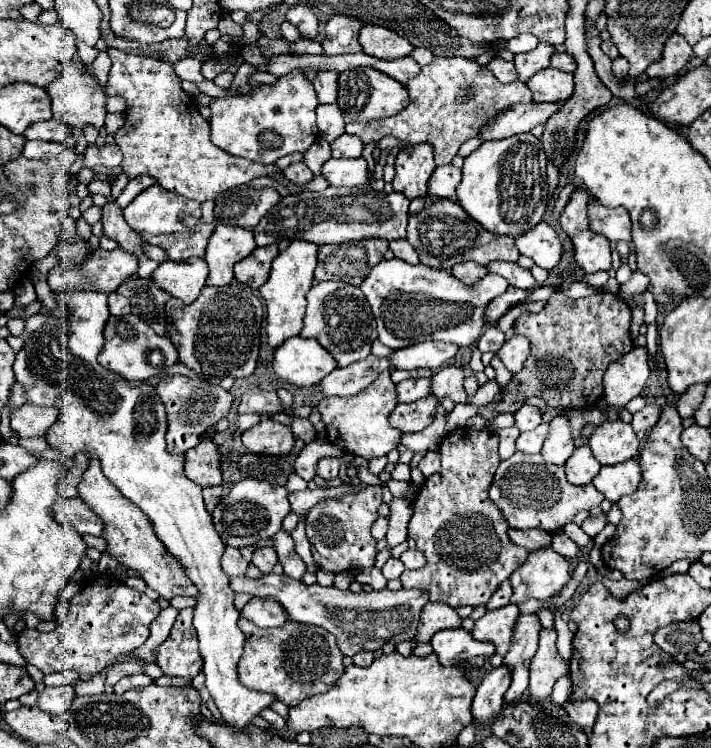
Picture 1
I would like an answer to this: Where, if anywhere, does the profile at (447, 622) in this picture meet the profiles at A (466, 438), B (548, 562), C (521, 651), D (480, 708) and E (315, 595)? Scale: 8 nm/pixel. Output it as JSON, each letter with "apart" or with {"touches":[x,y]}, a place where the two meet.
{"A":{"touches":[443,602]},"B":"apart","C":"apart","D":"apart","E":{"touches":[417,621]}}

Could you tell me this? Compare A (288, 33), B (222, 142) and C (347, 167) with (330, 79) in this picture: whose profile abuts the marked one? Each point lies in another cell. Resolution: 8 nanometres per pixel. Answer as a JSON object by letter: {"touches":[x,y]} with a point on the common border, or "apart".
{"A":"apart","B":{"touches":[315,91]},"C":"apart"}

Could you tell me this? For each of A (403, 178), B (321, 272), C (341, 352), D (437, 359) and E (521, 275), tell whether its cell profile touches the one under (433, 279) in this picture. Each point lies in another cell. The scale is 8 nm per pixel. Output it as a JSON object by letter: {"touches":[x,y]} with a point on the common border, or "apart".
{"A":"apart","B":{"touches":[370,271]},"C":{"touches":[371,310]},"D":{"touches":[429,340]},"E":{"touches":[501,276]}}

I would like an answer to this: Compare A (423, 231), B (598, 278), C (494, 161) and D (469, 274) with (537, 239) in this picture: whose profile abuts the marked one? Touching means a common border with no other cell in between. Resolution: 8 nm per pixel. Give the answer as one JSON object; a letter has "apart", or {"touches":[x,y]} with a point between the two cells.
{"A":{"touches":[516,246]},"B":"apart","C":{"touches":[530,229]},"D":"apart"}

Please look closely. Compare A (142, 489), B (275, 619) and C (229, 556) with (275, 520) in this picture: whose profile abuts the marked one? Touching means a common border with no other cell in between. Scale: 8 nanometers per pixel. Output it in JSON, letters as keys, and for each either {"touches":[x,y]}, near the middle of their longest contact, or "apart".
{"A":{"touches":[216,529]},"B":"apart","C":{"touches":[232,546]}}

